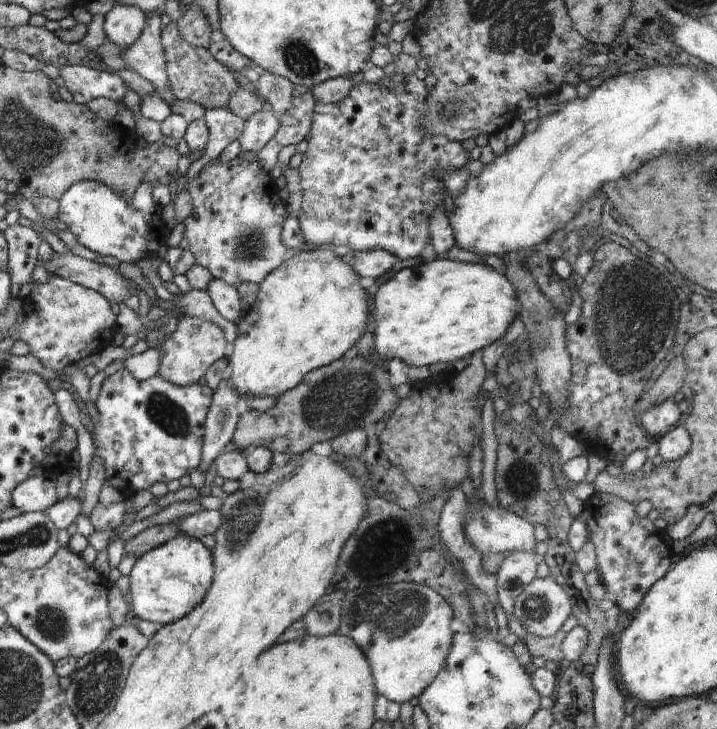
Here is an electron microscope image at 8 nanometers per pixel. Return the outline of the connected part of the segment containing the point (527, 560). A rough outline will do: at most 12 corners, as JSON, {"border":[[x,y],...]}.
{"border":[[514,551],[495,575],[498,600],[514,615],[516,597],[536,578],[538,554]]}

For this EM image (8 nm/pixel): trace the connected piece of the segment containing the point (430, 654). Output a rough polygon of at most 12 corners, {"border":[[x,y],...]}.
{"border":[[418,583],[346,591],[336,633],[377,693],[419,698],[443,669],[453,608]]}

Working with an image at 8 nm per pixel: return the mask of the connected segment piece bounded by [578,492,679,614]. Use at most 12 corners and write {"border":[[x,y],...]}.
{"border":[[595,492],[578,517],[600,582],[636,612],[678,560],[634,505]]}

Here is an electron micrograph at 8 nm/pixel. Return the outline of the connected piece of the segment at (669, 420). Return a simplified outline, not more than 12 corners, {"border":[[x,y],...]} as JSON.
{"border":[[674,399],[642,413],[642,426],[658,439],[678,424],[682,413]]}

